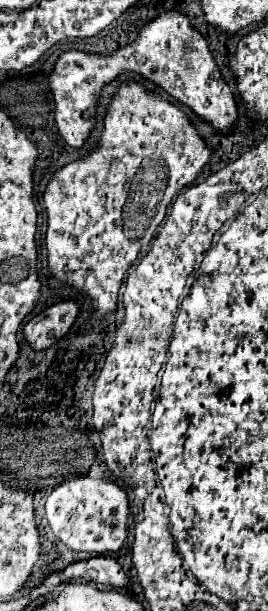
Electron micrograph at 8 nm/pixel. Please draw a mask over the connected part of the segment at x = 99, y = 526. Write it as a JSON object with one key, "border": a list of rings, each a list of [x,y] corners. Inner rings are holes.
{"border":[[[88,476],[68,480],[52,490],[46,500],[46,520],[52,532],[72,550],[84,550],[94,556],[118,552],[126,540],[128,528],[128,496],[108,480],[94,480]]]}

